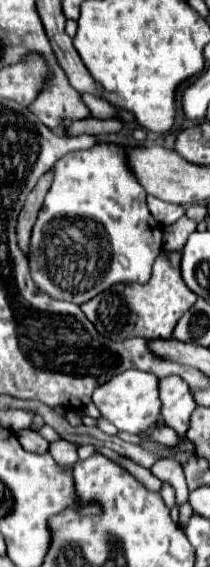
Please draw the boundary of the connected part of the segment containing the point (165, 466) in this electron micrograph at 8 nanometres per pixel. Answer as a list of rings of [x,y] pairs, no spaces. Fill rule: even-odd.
[[[171,459],[160,460],[150,470],[162,482],[169,482],[175,488],[176,504],[178,507],[188,501],[189,490],[182,466],[179,463],[175,463]]]

